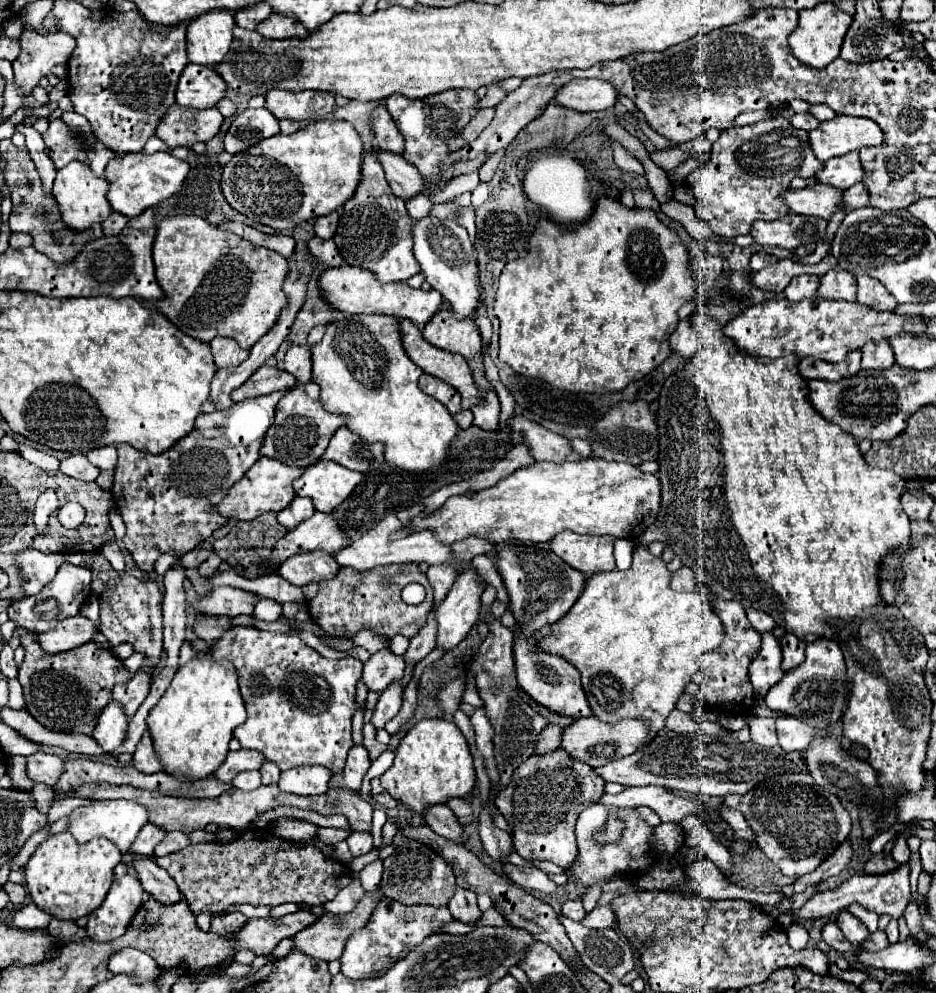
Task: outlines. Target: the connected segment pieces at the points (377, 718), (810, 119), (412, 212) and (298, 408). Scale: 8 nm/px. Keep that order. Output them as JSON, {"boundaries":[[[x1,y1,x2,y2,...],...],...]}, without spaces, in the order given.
{"boundaries":[[[392,683,386,691,380,693,380,701,378,701,376,711,374,711,372,719,370,719,370,723,376,727,376,731,378,731,378,729,384,729,384,725,386,725,392,717,396,717,396,713,400,711,402,691,404,691,404,689,400,687,400,683]],[[796,113,790,121,792,121,792,125,796,129,804,129,804,131,812,131,812,129,816,129,820,125,820,121,810,113]],[[420,193,418,197,414,197,414,201,406,201,408,215,410,215,414,221,426,217,428,211,430,211,430,207,432,207,432,203,430,203,430,195,426,195,426,193]],[[310,381,310,383,300,383,294,389,290,389,276,405,276,421,268,429,260,455,278,459,284,465,292,467,308,467,314,465,316,461,322,459,330,437,346,425,346,417,338,417,330,411,326,411,320,403,320,387]]]}

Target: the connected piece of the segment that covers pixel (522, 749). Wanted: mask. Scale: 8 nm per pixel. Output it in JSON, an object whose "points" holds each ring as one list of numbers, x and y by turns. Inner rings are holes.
{"points":[[486,615,484,619,490,627,488,637,482,641,480,651,472,663,472,671,476,673,476,687,480,691,480,697,484,701,486,707,486,715,490,717,490,723,494,725,494,757,496,757,496,765,500,771,500,779,498,785,492,787,490,793,490,803,494,803,496,793,502,791,508,783,512,773,516,771,516,767,528,759,534,751,534,743,538,741,540,731,548,725,548,721,544,717,538,715,540,705,536,705,522,689,518,689,516,685,516,673,514,673,514,653,512,653,512,643,514,643,514,633,504,627,498,619,494,619,492,615]]}

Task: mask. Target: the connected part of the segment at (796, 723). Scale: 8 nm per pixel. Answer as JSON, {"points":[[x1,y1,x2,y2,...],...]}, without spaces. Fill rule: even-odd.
{"points":[[778,717,776,735,784,751,804,751,814,737,814,729,796,717]]}

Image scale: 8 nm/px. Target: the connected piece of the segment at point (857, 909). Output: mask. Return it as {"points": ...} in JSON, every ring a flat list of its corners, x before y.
{"points":[[850,905,848,907,848,911,852,913,852,915,856,915,866,927,868,927,868,931,870,933,874,933,876,929,878,929,878,915,876,913,870,913,870,911,864,911,860,905]]}

